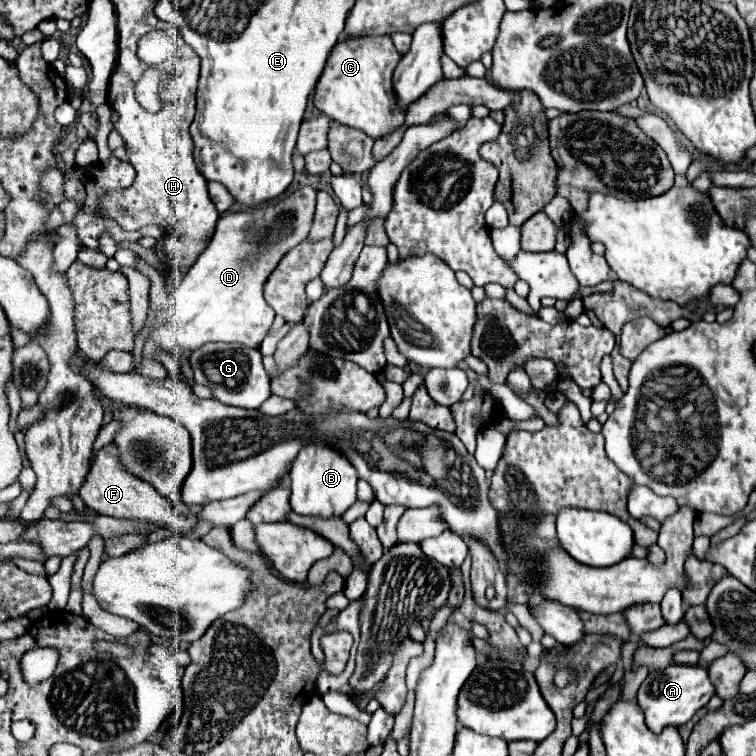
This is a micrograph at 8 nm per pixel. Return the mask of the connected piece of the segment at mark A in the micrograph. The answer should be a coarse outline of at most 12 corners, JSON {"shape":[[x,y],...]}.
{"shape":[[652,670],[636,702],[650,732],[686,724],[716,694],[708,670]]}

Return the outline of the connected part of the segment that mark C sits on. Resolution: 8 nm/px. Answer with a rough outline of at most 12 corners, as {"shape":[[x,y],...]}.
{"shape":[[390,36],[342,40],[316,108],[374,140],[406,122]]}

